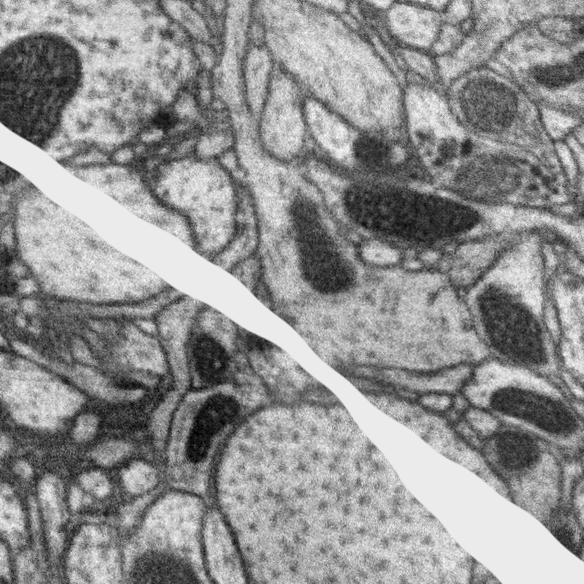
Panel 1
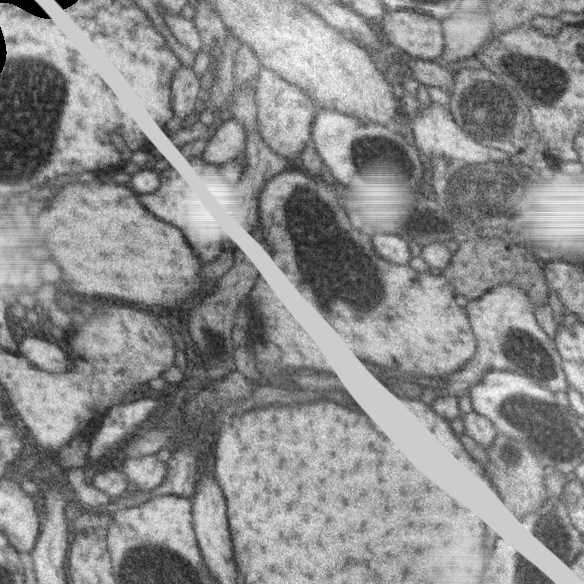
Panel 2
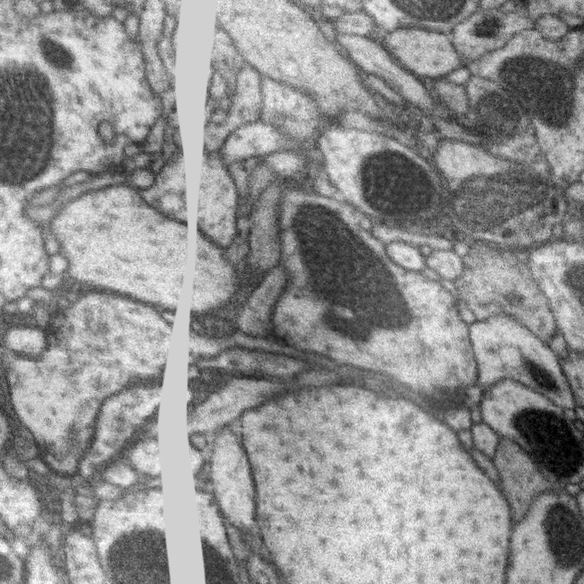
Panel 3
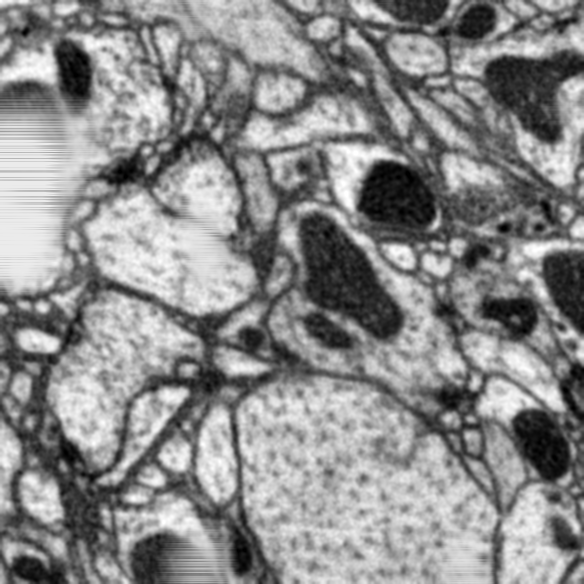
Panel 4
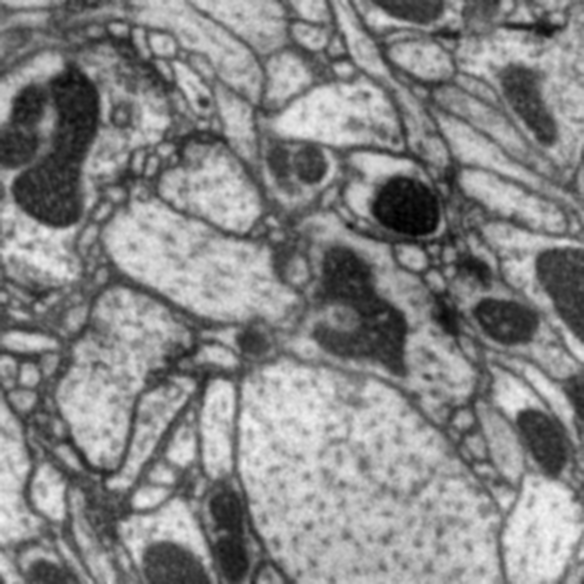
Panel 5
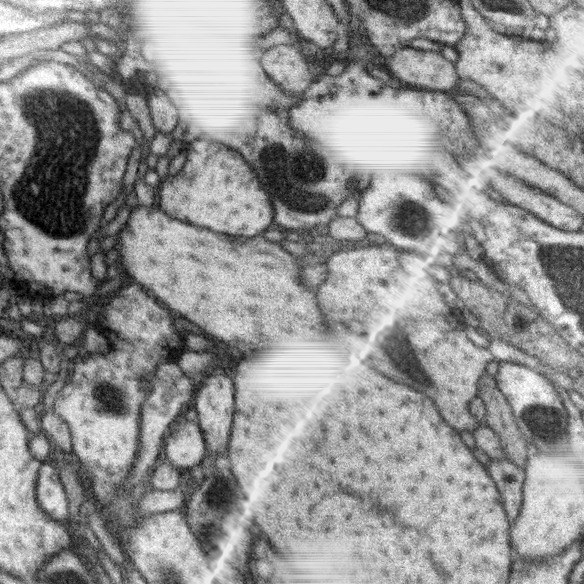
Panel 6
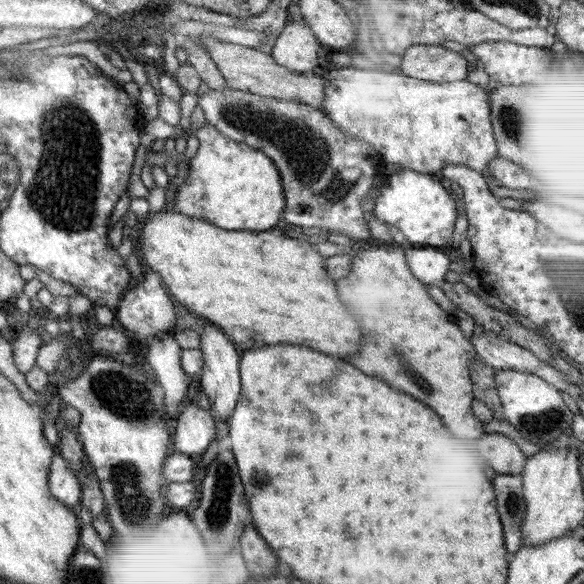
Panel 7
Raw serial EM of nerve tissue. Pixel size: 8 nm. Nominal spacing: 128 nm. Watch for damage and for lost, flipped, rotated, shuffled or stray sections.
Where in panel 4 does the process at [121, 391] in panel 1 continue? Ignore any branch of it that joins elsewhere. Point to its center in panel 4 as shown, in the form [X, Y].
[29, 339]

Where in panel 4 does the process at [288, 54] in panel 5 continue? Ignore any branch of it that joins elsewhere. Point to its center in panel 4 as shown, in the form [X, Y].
[278, 94]

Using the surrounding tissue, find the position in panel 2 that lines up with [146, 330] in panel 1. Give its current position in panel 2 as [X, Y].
[151, 322]

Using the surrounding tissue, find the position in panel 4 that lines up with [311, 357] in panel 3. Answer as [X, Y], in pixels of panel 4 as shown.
[296, 356]

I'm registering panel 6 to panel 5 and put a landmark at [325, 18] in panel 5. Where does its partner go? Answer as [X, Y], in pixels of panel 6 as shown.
[321, 24]

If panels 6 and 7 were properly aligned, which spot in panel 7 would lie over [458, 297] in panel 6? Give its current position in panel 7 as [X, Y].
[454, 303]

